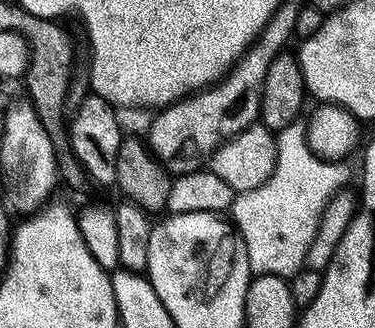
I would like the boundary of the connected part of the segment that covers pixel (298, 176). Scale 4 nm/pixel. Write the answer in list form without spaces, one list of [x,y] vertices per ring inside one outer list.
[[[302,120],[278,130],[275,146],[277,163],[273,175],[261,187],[238,194],[229,213],[239,238],[245,243],[252,274],[289,279],[306,266],[307,252],[317,235],[325,207],[346,186],[343,184],[347,181],[347,169],[342,160],[327,161],[313,152]]]

